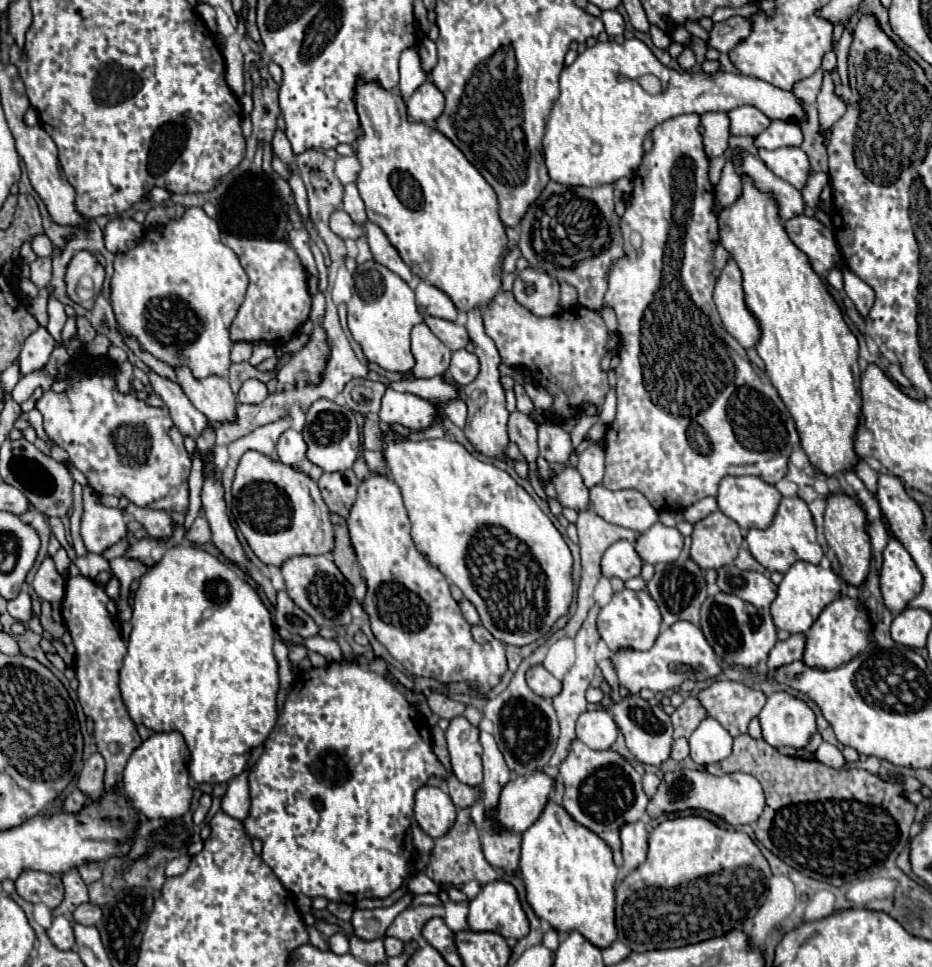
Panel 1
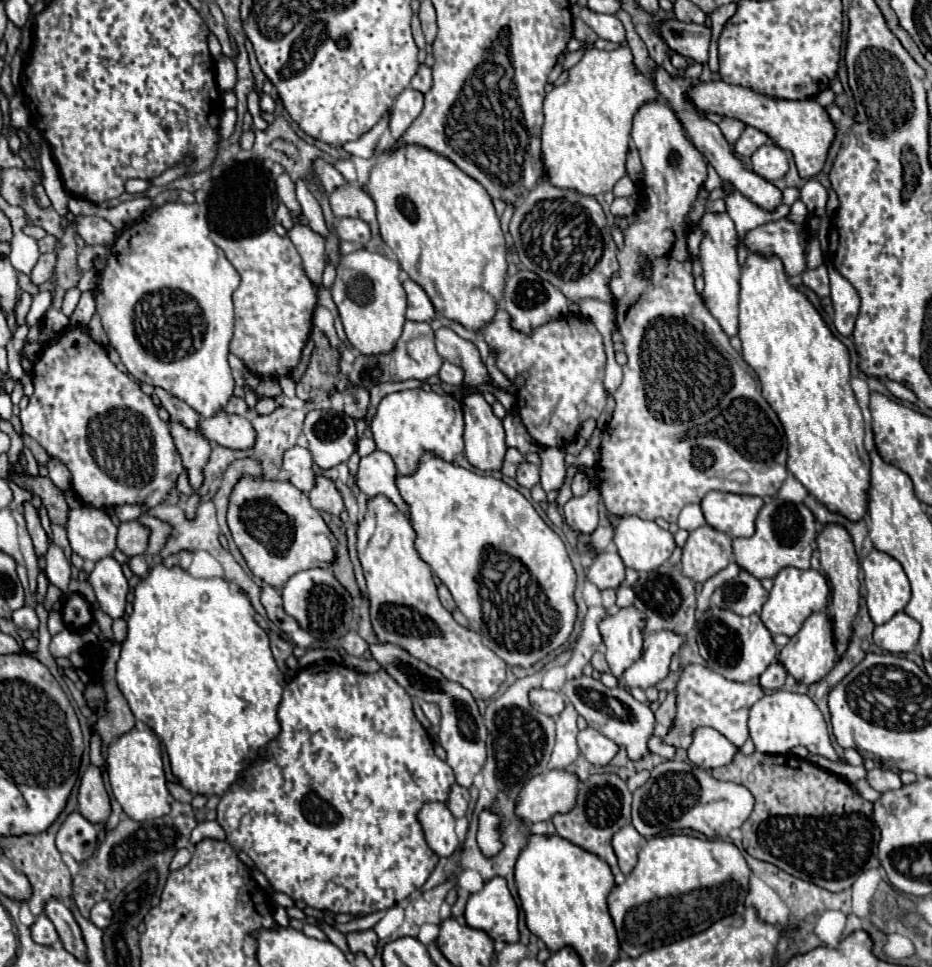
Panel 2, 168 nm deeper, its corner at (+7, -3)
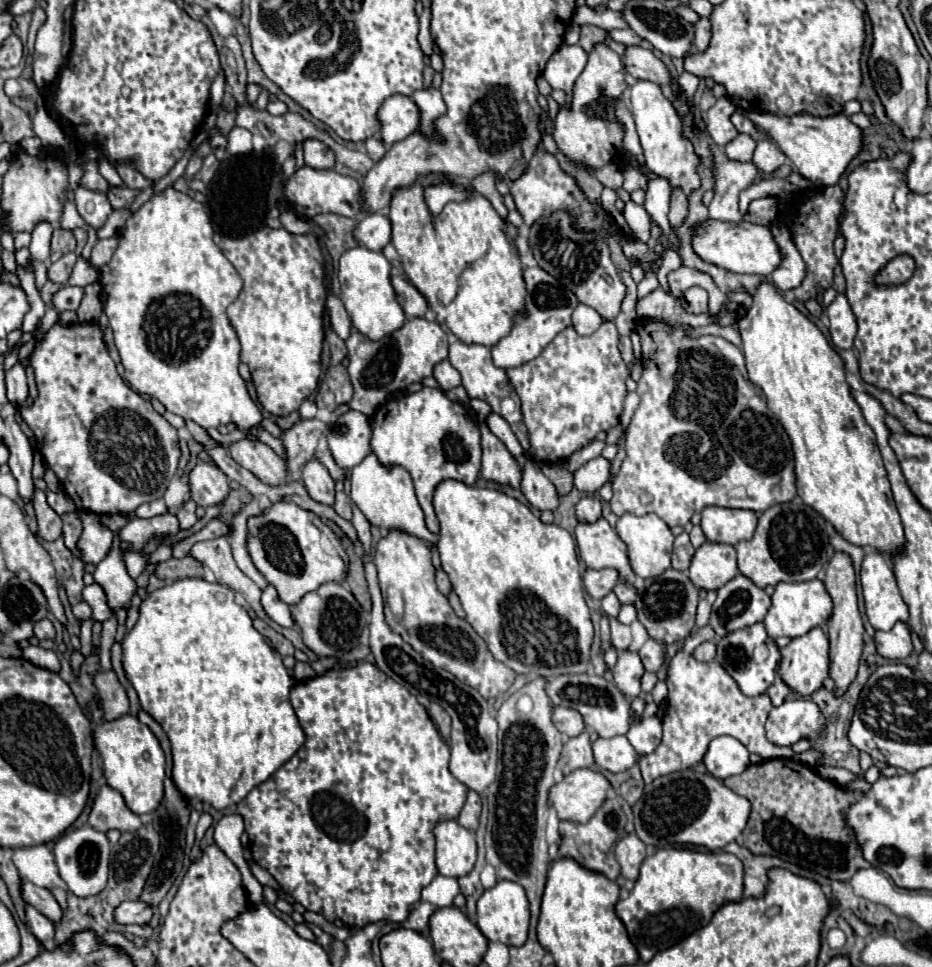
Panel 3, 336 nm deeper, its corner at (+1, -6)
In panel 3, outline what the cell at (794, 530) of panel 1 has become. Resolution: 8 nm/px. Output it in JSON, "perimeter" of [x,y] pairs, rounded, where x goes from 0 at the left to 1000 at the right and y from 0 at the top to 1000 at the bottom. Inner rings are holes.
{"perimeter":[[[861,519],[833,521],[820,527],[813,536],[813,546],[807,558],[790,563],[792,587],[813,608],[833,606],[835,602],[865,602],[873,600],[888,583],[895,567],[884,548],[884,536]]]}

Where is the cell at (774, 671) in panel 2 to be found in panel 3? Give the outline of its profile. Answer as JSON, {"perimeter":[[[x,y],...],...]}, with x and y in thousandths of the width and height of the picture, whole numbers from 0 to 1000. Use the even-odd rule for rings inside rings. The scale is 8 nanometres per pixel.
{"perimeter":[[[833,699],[830,707],[824,711],[824,720],[826,720],[828,728],[830,728],[830,730],[837,730],[837,728],[843,724],[845,718],[848,718],[848,711],[837,703],[837,699]]]}

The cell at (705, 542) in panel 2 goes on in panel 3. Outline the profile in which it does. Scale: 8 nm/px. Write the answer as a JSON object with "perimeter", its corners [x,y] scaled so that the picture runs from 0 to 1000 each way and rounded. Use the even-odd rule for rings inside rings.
{"perimeter":[[[758,558],[745,573],[738,596],[753,610],[770,610],[792,594],[790,569],[783,563]]]}

